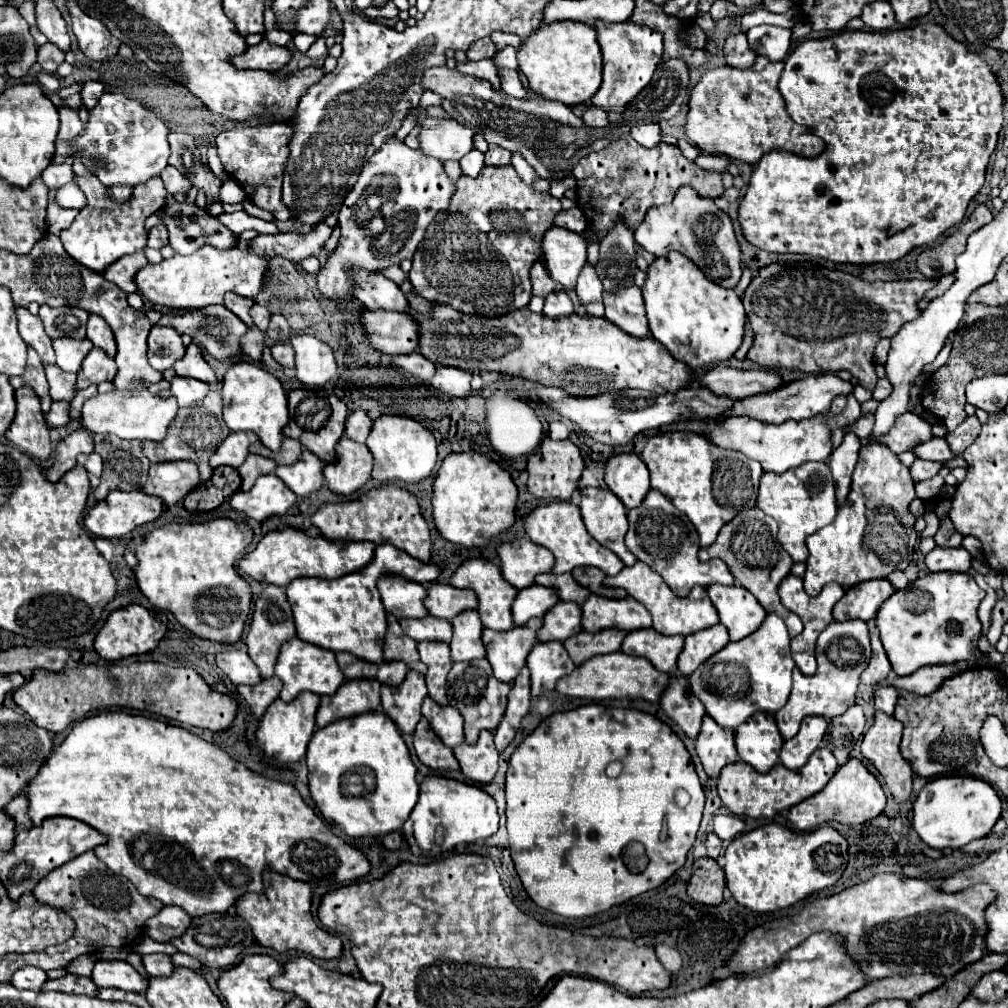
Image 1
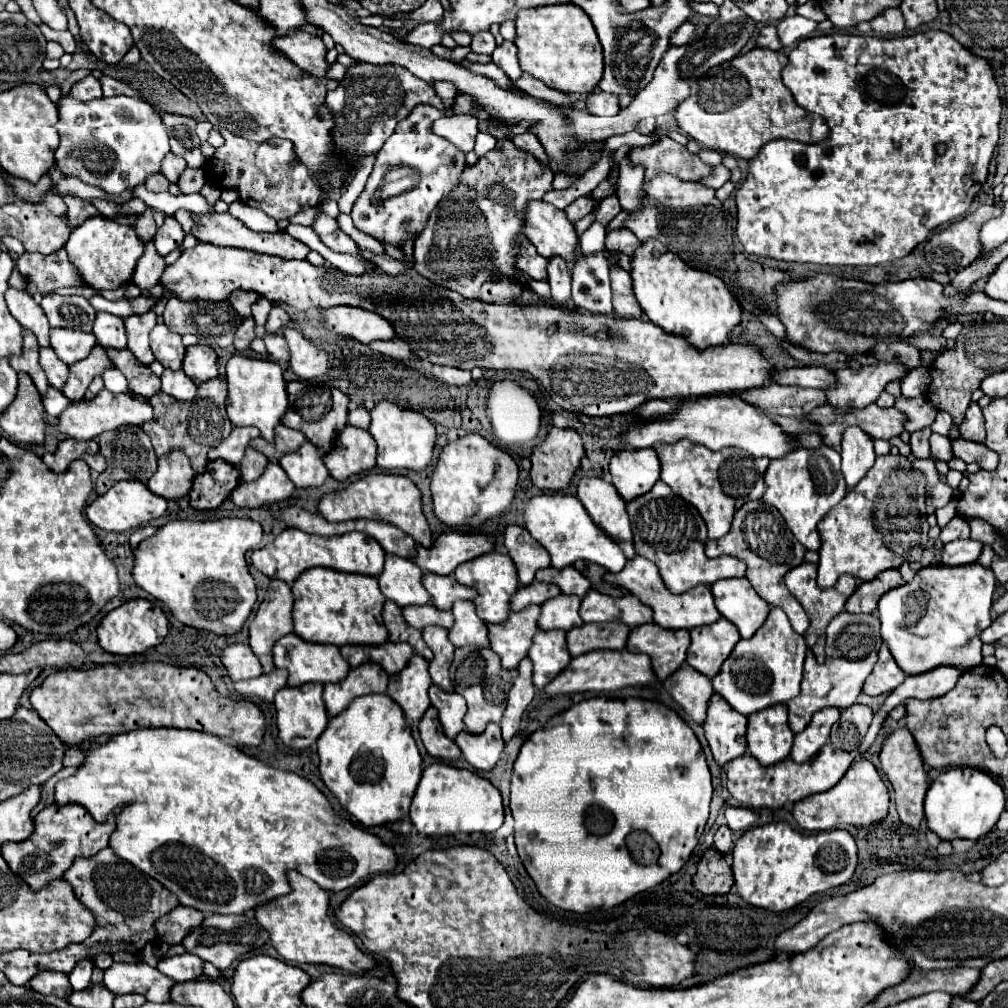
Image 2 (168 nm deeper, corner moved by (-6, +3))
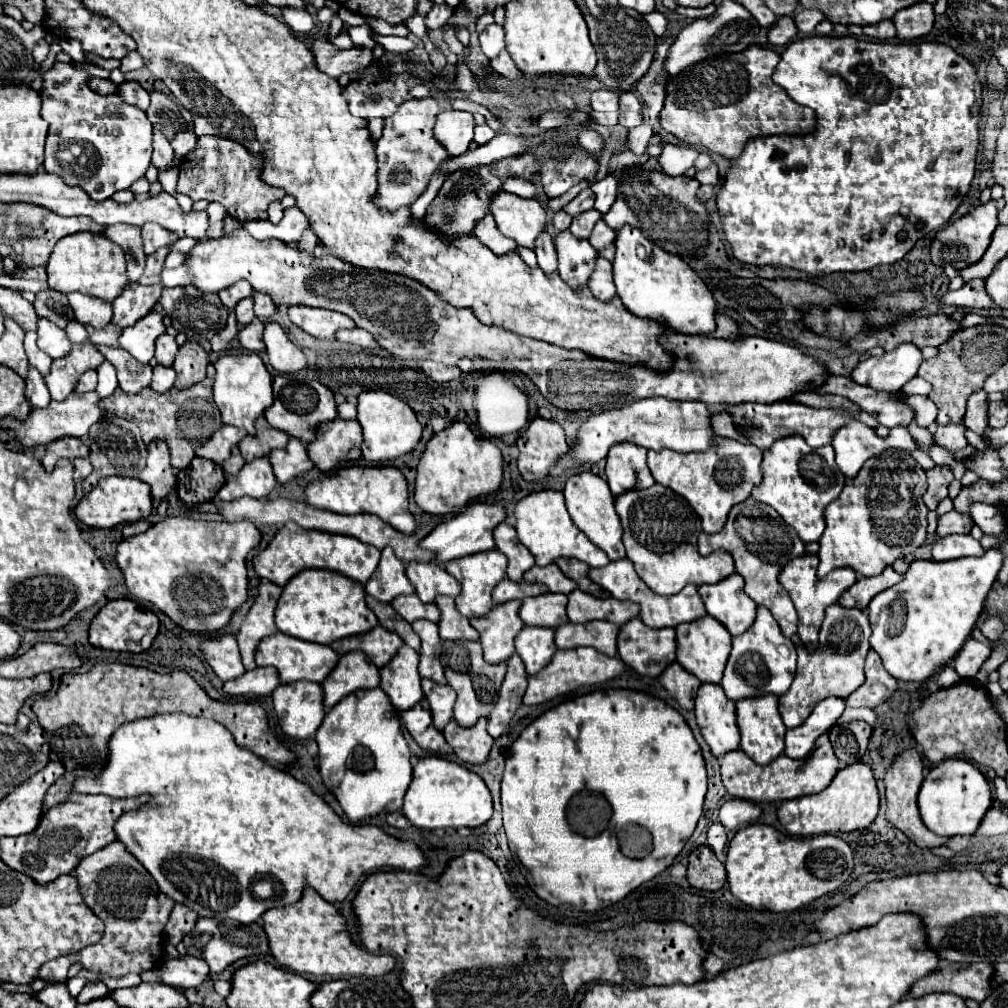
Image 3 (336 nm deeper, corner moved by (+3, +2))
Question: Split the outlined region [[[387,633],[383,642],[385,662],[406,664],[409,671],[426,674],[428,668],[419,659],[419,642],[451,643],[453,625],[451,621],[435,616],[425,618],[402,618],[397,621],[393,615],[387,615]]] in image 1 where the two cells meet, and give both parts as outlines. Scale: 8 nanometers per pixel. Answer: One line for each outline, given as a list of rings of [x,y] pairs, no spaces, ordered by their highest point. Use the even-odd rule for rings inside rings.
[[[387,615],[387,633],[383,642],[383,656],[385,662],[406,664],[409,671],[426,674],[428,668],[419,659],[417,642],[403,633],[401,625],[393,615]]]
[[[435,616],[425,618],[402,618],[398,621],[403,633],[410,636],[415,642],[440,642],[451,643],[453,625],[451,621]]]

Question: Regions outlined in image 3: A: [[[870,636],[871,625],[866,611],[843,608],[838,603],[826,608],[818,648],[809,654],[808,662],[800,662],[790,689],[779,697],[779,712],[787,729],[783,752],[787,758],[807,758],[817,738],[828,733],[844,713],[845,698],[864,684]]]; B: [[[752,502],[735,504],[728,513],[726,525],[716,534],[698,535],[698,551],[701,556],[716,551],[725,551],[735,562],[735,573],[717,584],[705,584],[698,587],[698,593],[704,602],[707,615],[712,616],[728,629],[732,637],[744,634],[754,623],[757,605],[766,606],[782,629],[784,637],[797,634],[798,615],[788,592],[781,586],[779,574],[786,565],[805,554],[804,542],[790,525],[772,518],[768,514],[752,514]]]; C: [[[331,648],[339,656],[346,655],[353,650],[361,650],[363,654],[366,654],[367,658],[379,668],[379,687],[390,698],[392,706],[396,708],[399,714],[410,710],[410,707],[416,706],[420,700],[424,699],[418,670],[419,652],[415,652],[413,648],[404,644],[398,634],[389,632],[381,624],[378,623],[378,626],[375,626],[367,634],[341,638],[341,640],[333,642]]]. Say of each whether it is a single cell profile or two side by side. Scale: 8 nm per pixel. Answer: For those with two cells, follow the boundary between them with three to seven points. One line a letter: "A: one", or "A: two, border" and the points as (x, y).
A: two, border (844, 699), (834, 696), (822, 699), (802, 723), (787, 729)
B: two, border (735, 573), (741, 577), (744, 583), (743, 591), (757, 604)
C: two, border (404, 644), (392, 657), (379, 668)

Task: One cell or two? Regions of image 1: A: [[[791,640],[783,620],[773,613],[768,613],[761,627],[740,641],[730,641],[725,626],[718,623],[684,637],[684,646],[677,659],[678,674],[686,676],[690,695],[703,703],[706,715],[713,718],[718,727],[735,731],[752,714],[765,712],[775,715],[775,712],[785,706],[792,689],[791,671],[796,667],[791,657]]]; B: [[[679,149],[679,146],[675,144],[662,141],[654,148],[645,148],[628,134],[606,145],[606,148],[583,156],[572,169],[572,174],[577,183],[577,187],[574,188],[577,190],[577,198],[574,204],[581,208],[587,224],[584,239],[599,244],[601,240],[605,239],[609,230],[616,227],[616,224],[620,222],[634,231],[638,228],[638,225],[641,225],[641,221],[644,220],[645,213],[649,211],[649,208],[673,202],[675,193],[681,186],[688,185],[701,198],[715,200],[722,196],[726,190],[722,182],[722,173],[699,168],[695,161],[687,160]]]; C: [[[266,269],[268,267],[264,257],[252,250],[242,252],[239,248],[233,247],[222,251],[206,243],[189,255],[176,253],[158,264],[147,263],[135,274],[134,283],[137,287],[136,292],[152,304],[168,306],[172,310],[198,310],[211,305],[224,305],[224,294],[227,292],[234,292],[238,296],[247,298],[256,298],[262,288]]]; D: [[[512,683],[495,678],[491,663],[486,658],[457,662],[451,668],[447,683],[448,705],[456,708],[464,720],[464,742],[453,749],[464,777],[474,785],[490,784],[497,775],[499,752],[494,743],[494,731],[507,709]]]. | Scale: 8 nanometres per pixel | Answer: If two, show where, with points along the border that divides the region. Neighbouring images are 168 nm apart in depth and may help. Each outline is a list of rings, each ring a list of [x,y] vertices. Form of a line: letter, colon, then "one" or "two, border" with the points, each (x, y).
A: two, border (729, 640), (721, 649), (711, 654), (686, 677)
B: one
C: one
D: two, border (493, 733), (483, 729), (473, 744), (464, 742)

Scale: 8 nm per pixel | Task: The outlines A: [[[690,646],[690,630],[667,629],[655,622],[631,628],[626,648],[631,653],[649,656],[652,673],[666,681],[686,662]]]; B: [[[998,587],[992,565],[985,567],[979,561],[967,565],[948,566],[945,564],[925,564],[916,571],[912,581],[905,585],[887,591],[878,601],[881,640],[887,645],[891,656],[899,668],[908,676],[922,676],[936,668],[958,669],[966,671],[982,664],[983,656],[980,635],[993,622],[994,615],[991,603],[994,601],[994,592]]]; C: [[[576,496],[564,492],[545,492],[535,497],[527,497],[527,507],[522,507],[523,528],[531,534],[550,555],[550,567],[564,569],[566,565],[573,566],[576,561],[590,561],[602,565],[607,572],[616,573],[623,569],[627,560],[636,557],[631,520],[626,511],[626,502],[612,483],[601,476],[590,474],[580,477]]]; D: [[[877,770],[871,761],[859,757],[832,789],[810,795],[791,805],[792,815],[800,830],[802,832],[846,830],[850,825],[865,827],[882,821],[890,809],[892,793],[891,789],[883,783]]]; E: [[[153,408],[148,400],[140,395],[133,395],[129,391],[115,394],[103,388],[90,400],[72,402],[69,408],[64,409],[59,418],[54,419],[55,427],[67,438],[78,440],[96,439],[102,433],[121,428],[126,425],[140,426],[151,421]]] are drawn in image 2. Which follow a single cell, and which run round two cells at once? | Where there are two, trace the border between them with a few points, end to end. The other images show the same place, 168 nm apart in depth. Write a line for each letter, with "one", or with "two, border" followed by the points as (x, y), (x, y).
A: one
B: one
C: two, border (575, 496), (590, 518), (618, 546), (628, 559)
D: one
E: one

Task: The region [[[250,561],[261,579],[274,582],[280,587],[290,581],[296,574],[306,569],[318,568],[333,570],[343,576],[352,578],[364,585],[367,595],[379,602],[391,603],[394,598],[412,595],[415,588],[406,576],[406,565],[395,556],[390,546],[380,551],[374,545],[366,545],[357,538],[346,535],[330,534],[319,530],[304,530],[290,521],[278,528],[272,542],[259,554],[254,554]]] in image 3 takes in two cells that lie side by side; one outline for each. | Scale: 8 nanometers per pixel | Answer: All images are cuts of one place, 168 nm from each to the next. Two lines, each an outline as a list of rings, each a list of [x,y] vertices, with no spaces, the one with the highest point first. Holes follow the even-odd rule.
[[[290,521],[279,527],[272,542],[259,554],[254,554],[254,557],[252,556],[250,561],[256,574],[261,576],[262,580],[274,582],[280,587],[284,587],[301,571],[312,568],[333,570],[364,585],[378,567],[381,551],[374,545],[359,542],[357,538],[319,530],[304,530]]]
[[[390,546],[381,550],[378,567],[364,584],[364,589],[370,597],[386,603],[393,602],[397,596],[415,593],[406,576],[406,565],[395,556]]]

